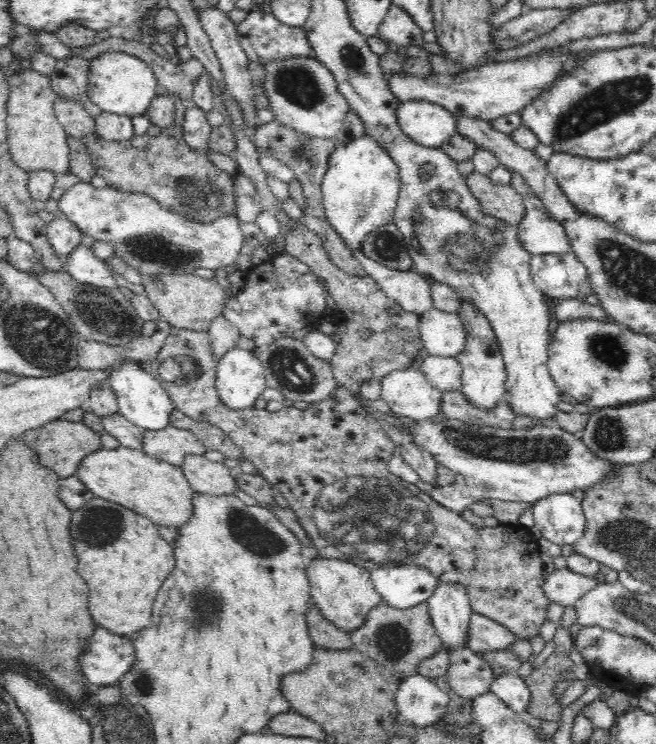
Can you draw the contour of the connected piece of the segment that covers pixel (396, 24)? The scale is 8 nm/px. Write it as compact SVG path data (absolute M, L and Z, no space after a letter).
M392 4L390 12L384 18L384 24L380 26L380 36L384 36L390 42L396 42L400 46L422 46L424 44L424 30L414 22L406 10Z

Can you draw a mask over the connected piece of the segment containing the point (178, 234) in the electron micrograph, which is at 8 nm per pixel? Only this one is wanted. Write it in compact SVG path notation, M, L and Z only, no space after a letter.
M78 182L76 186L68 188L66 194L58 200L58 210L74 222L82 234L88 234L96 240L108 240L116 246L116 256L122 256L130 266L138 268L142 274L192 274L196 268L210 268L214 272L224 272L226 266L232 266L244 246L244 234L240 228L240 218L236 214L224 216L216 222L196 222L174 212L164 210L156 200L144 194L126 194L114 188L94 188L90 182Z

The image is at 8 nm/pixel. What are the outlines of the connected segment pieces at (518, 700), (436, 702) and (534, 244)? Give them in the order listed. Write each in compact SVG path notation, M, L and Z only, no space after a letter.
M504 672L502 676L498 676L492 682L490 692L494 692L498 698L502 698L502 702L506 706L510 706L516 714L522 714L528 710L530 688L524 680L518 678L516 672Z
M410 674L402 678L396 692L396 706L400 720L406 720L416 726L436 724L442 714L448 710L450 698L440 690L432 678L422 674Z
M510 170L510 174L512 174L510 186L514 186L520 192L526 206L524 220L518 224L518 238L524 244L524 248L532 256L574 252L564 226L558 220L554 220L544 202L526 184L524 176L518 174L516 170Z

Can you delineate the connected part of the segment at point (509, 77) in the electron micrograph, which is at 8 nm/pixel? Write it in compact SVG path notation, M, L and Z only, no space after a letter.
M542 54L542 56L530 56L514 62L498 62L498 64L484 64L470 68L468 72L462 72L458 76L450 74L430 74L428 78L406 74L404 70L386 74L386 82L394 98L400 102L434 102L436 106L444 106L448 112L452 112L458 118L476 118L492 122L500 116L518 114L530 100L536 100L546 86L550 86L564 70L572 70L576 64L576 54Z

